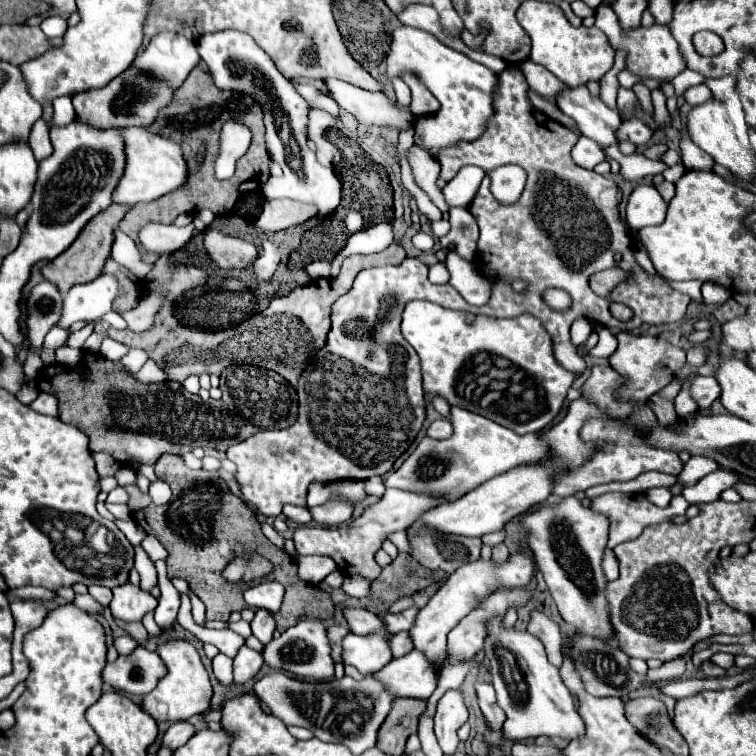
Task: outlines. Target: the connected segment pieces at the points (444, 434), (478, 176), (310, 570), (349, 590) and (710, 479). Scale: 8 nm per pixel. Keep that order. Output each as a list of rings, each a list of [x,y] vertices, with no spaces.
[[[441,418],[441,420],[435,420],[429,428],[427,428],[427,436],[429,438],[449,438],[453,434],[453,426],[449,420]]]
[[[463,166],[457,172],[457,176],[451,182],[447,182],[447,186],[443,188],[443,196],[449,208],[469,206],[479,190],[483,176],[485,172],[479,166]]]
[[[299,556],[297,564],[299,578],[313,584],[319,584],[327,574],[331,574],[337,568],[335,562],[331,562],[331,558],[327,556]]]
[[[345,576],[345,582],[343,582],[343,590],[345,594],[353,596],[353,598],[363,598],[367,596],[369,592],[369,580],[361,578],[361,576]]]
[[[717,468],[715,472],[701,478],[695,486],[689,486],[683,490],[683,496],[689,504],[705,504],[719,498],[719,494],[735,484],[739,484],[741,478],[735,472],[729,472],[727,468]]]

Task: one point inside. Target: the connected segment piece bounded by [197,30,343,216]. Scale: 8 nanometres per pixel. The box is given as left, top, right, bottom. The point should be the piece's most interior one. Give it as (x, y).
(236, 62)

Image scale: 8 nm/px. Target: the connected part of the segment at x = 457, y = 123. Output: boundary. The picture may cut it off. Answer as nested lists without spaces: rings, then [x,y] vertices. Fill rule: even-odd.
[[[401,24],[391,36],[391,50],[387,56],[387,76],[401,78],[403,74],[417,76],[435,98],[439,98],[441,119],[418,119],[415,123],[415,144],[429,154],[437,154],[439,148],[455,144],[459,140],[475,140],[485,128],[487,118],[493,112],[491,90],[497,76],[483,64],[467,58],[465,54],[445,46],[431,32]]]

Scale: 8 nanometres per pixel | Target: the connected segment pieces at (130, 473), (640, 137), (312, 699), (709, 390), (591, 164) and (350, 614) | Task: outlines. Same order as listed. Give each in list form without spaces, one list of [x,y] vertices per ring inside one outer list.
[[[122,466],[115,474],[119,485],[135,485],[137,482],[137,473],[129,466]]]
[[[631,118],[627,122],[621,124],[621,128],[617,130],[617,138],[621,140],[631,140],[637,146],[643,146],[645,142],[649,142],[649,136],[653,136],[651,126],[647,126],[647,122],[639,120],[639,118]]]
[[[273,672],[255,682],[255,694],[279,716],[285,724],[305,726],[315,738],[323,742],[337,742],[347,746],[353,754],[361,754],[375,746],[377,730],[391,710],[391,696],[375,682],[375,678],[365,676],[361,682],[343,676],[343,680],[325,682],[303,682],[295,680],[283,672]]]
[[[693,376],[691,378],[691,388],[689,388],[691,398],[697,402],[699,410],[707,410],[715,398],[719,398],[721,388],[713,376]]]
[[[581,136],[579,142],[573,146],[571,156],[573,156],[573,160],[575,160],[581,168],[587,168],[587,170],[593,170],[599,162],[605,160],[605,154],[603,154],[603,150],[599,148],[599,144],[593,142],[593,140],[589,140],[589,138],[585,138],[585,136]]]
[[[343,606],[343,614],[351,626],[351,632],[367,636],[385,630],[385,624],[381,618],[375,616],[375,612],[369,612],[365,608],[355,608],[355,606]]]

